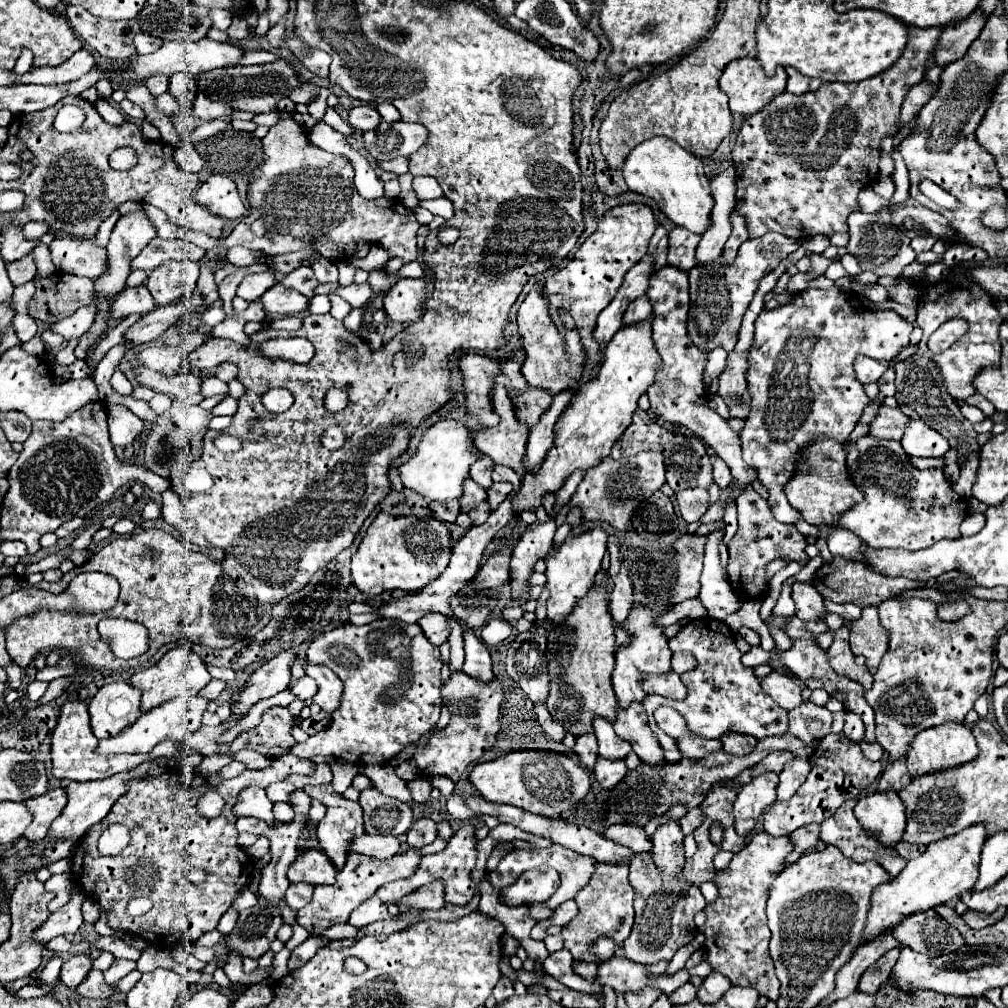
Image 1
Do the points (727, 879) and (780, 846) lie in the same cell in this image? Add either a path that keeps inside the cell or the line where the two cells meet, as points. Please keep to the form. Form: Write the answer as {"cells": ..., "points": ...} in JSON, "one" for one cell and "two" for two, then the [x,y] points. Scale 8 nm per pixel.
{"cells":"one","points":[[754,870]]}

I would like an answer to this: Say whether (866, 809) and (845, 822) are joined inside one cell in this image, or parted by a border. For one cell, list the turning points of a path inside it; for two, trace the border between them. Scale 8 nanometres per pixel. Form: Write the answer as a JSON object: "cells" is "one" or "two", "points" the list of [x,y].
{"cells":"two","points":[[858,798],[854,814],[864,832],[872,836],[883,847],[895,850]]}

